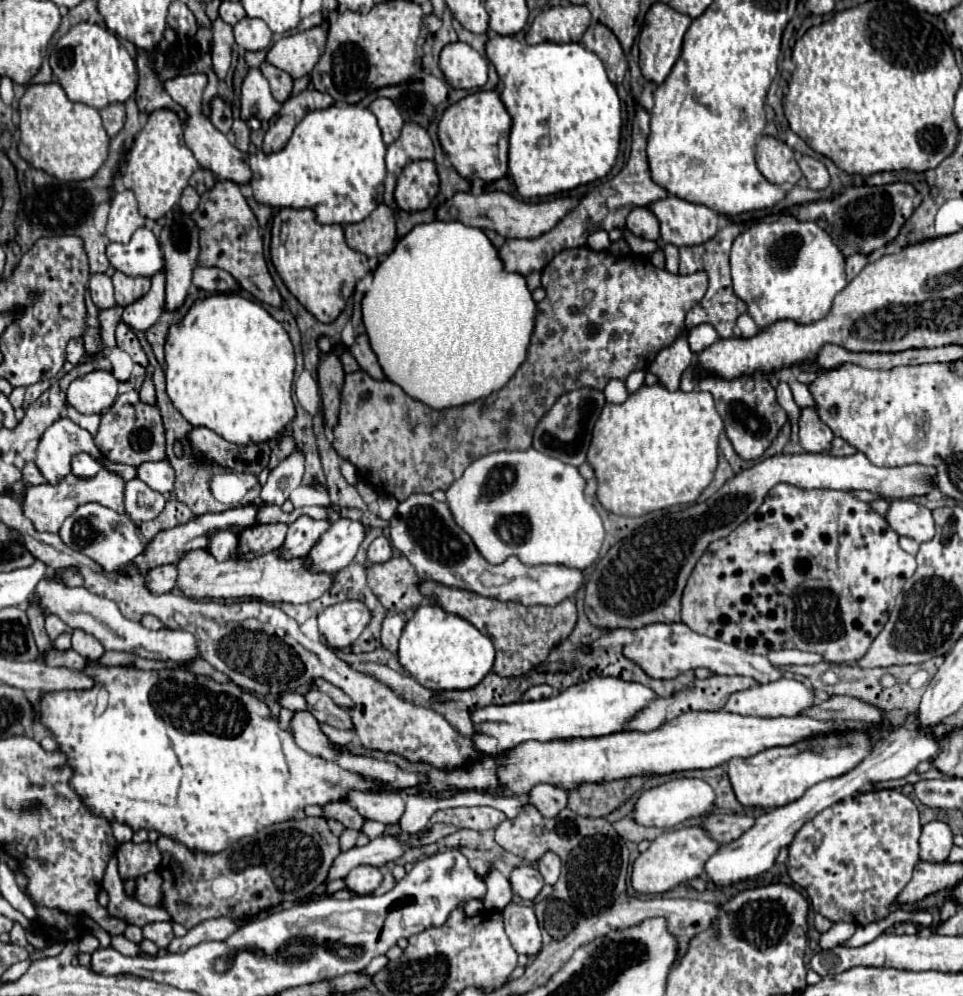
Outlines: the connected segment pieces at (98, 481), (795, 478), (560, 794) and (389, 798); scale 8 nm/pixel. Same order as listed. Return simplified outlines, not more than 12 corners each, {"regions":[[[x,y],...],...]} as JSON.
{"regions":[[[105,467],[27,489],[35,529],[57,533],[83,501],[125,515],[125,479]],[[773,455],[651,519],[589,573],[601,629],[681,621],[707,545],[769,489],[935,491],[935,467]],[[537,785],[529,801],[545,817],[567,807],[567,791]],[[393,791],[349,793],[365,819],[399,823],[405,799]]]}

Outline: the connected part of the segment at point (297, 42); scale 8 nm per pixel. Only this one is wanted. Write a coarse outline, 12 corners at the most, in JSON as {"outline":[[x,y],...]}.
{"outline":[[323,27],[283,37],[267,63],[299,79],[313,71],[327,41]]}

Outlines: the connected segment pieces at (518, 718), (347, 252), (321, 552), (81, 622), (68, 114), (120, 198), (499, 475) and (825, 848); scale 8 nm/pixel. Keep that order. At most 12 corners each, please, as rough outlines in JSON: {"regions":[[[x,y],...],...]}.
{"regions":[[[593,677],[549,699],[473,713],[499,751],[611,735],[657,699]],[[311,209],[273,219],[271,261],[321,323],[343,311],[367,257]],[[337,519],[307,553],[311,569],[341,571],[367,527]],[[43,579],[47,615],[97,637],[105,649],[191,663],[189,631],[149,631],[85,587]],[[59,83],[19,101],[19,155],[61,181],[109,151],[99,111]],[[131,191],[115,193],[107,239],[127,243],[145,219]],[[531,447],[445,495],[481,557],[587,569],[605,529],[577,467]],[[859,793],[797,831],[787,869],[817,913],[869,925],[901,907],[919,811]]]}

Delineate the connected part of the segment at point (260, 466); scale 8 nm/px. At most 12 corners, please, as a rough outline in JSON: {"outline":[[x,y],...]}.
{"outline":[[205,427],[189,433],[195,453],[259,475],[269,445],[239,447]]}

